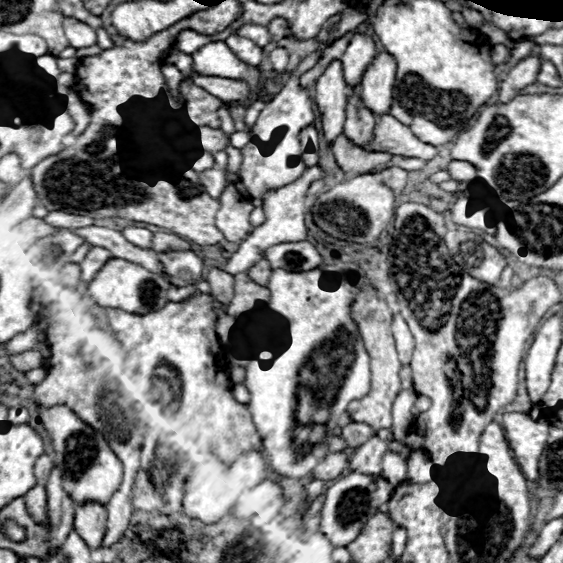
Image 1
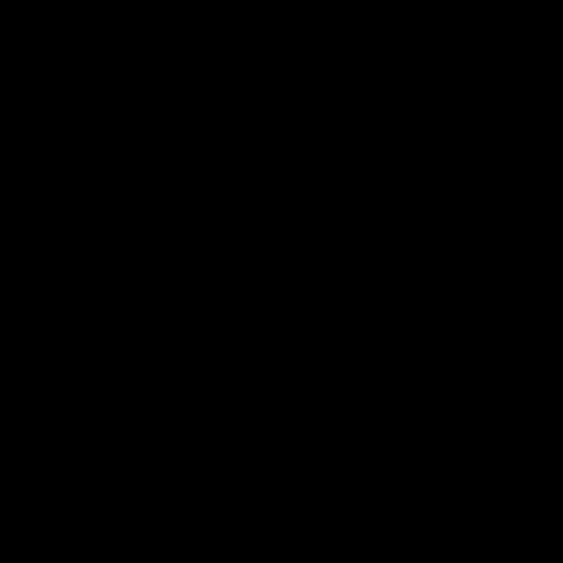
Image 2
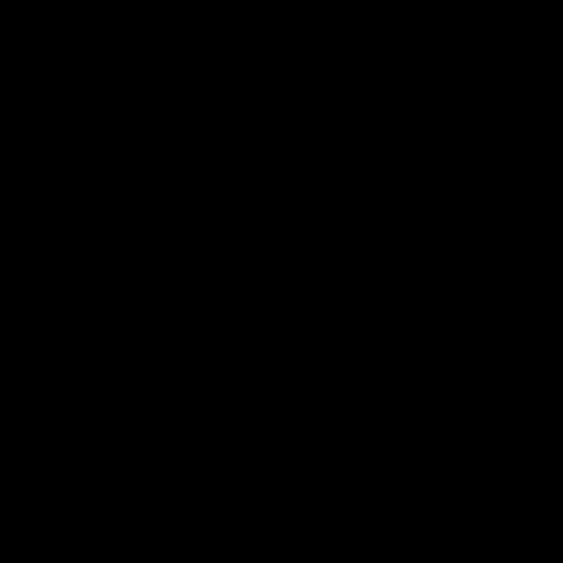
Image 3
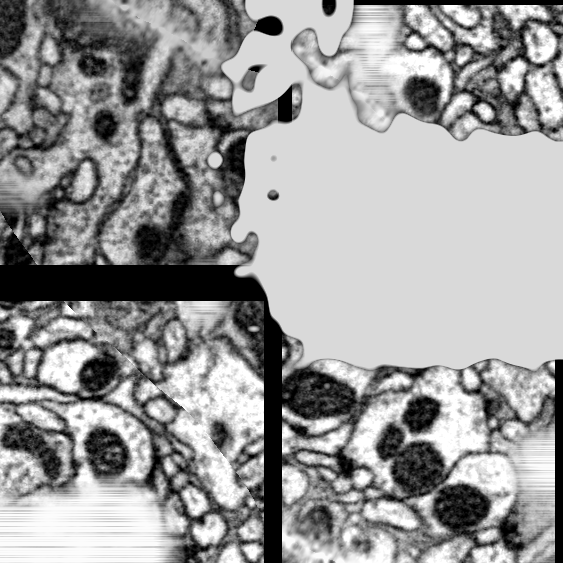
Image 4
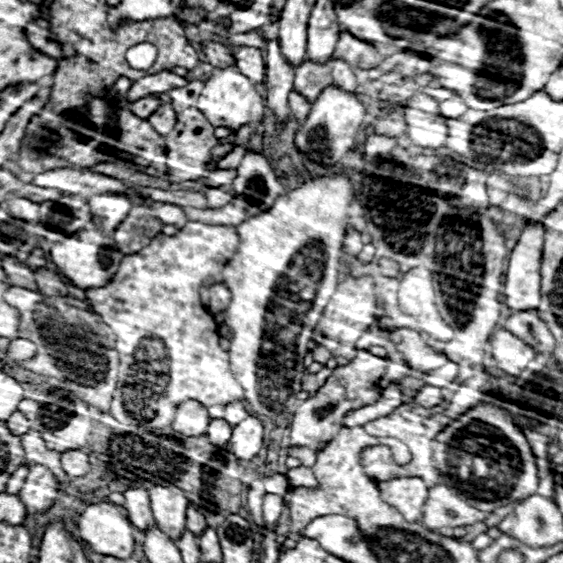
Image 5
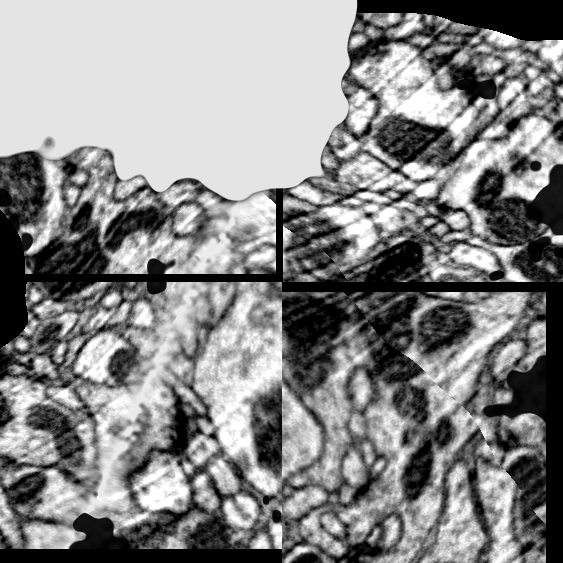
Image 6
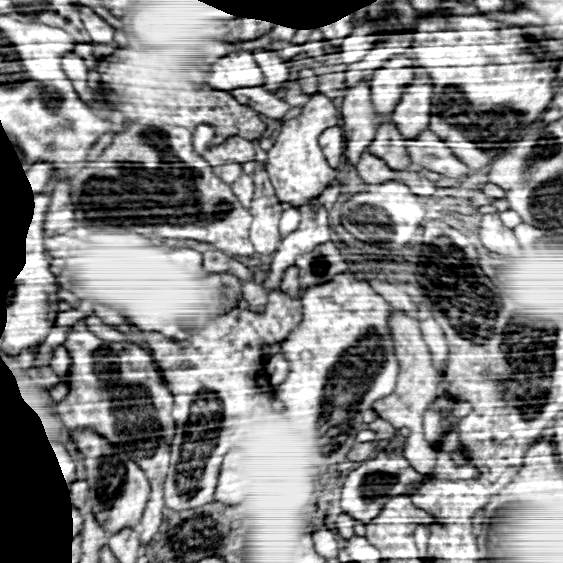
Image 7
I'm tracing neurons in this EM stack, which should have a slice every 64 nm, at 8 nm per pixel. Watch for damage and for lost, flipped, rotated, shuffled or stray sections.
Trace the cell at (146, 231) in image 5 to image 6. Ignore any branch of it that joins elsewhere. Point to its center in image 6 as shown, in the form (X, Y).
(140, 313)

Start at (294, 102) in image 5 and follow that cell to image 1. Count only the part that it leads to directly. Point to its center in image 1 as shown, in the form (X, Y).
(353, 160)

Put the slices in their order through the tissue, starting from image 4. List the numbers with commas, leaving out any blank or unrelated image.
4, 6, 1, 7, 5

